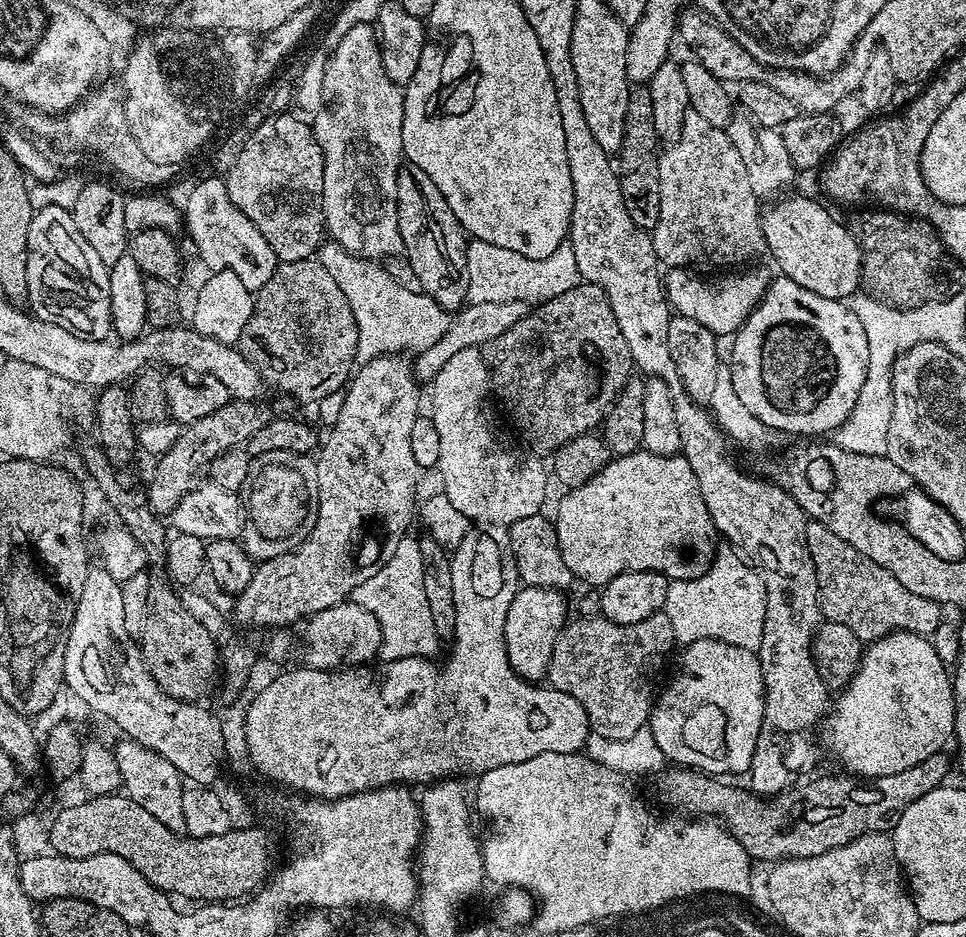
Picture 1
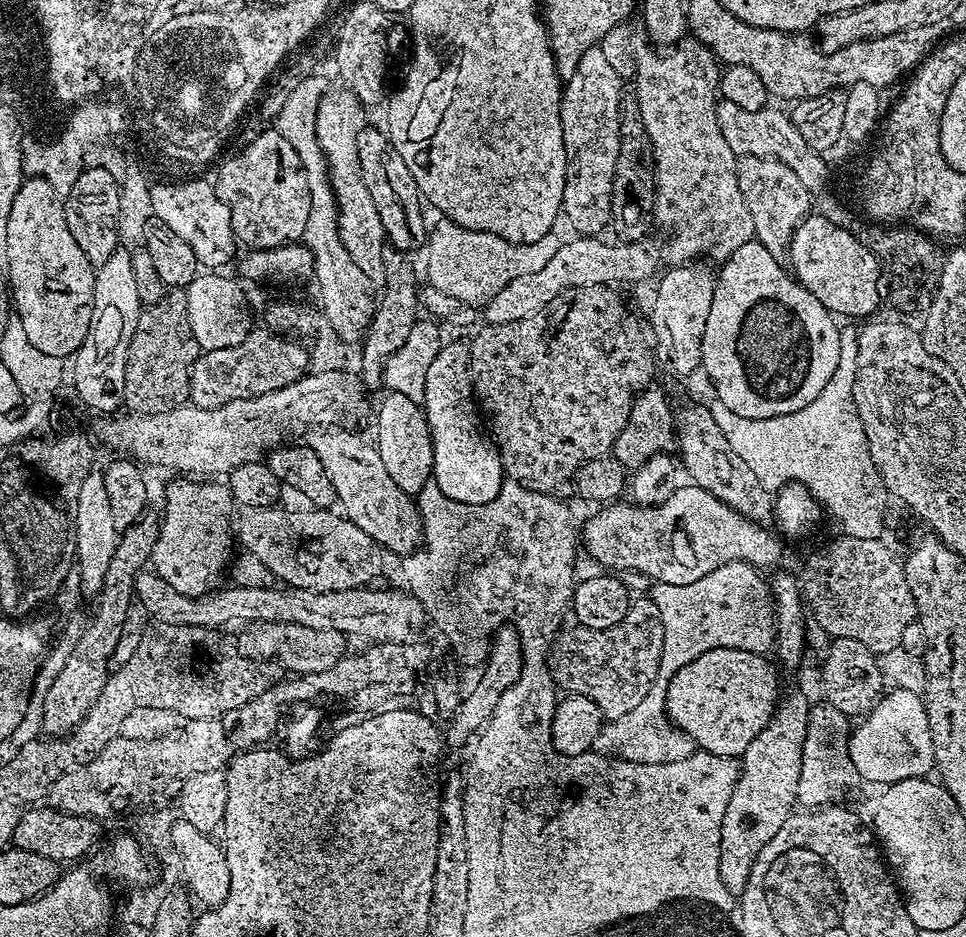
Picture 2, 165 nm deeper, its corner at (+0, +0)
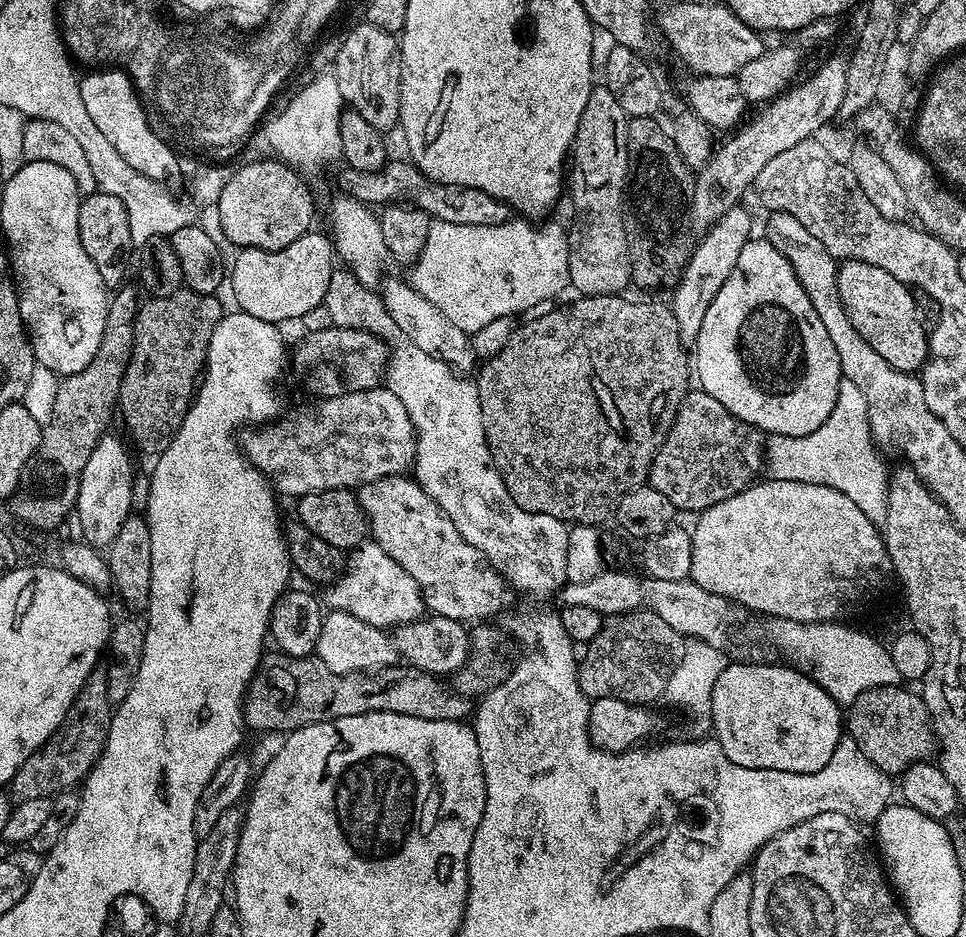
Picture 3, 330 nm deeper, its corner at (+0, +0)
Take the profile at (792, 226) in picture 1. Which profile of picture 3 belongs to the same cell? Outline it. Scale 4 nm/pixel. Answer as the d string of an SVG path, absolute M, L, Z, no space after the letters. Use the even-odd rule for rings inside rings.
M845 260L836 269L836 289L854 330L858 330L894 370L916 374L927 365L929 333L920 325L913 289L909 285L878 266L870 266L870 262Z

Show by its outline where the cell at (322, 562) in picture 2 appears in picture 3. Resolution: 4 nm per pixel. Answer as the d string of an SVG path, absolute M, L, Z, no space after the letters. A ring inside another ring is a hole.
M365 542L351 549L347 553L343 572L327 585L323 592L323 603L329 609L345 611L346 614L354 615L361 622L385 630L392 630L410 620L419 619L426 612L424 595L420 593L418 582L414 582L414 578L410 578L410 574L406 574L406 570L402 570L402 566L398 566L398 562L394 562L394 558L390 558L390 554L386 554L386 550L382 550L382 546L374 542Z

